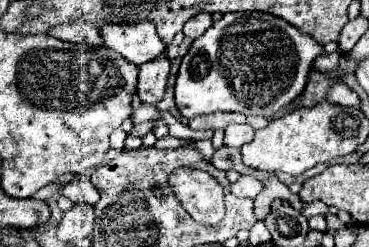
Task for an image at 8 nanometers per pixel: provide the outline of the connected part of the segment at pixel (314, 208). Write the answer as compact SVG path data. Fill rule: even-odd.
M312 201L312 203L302 203L300 213L310 219L314 215L328 215L328 205L324 205L322 201Z

